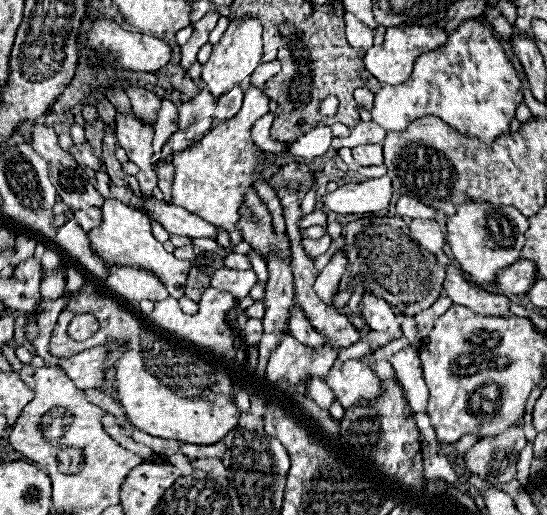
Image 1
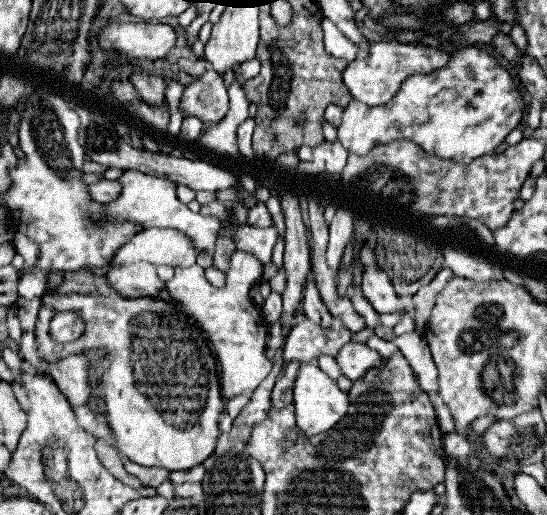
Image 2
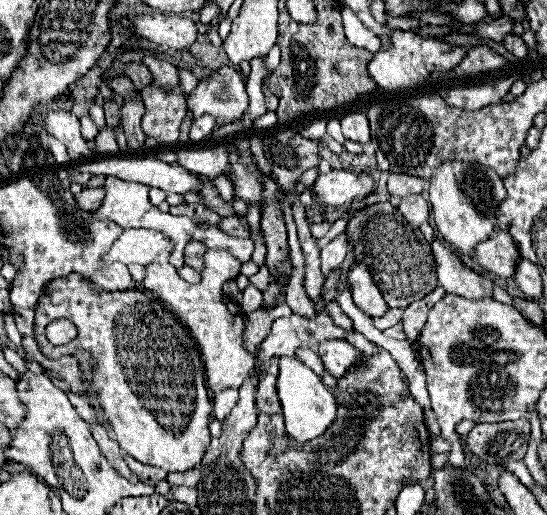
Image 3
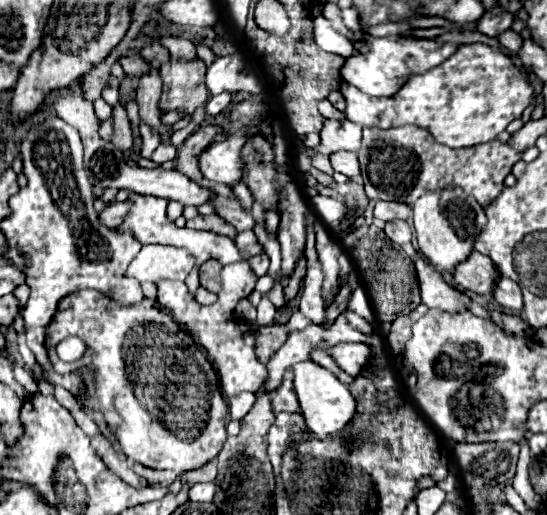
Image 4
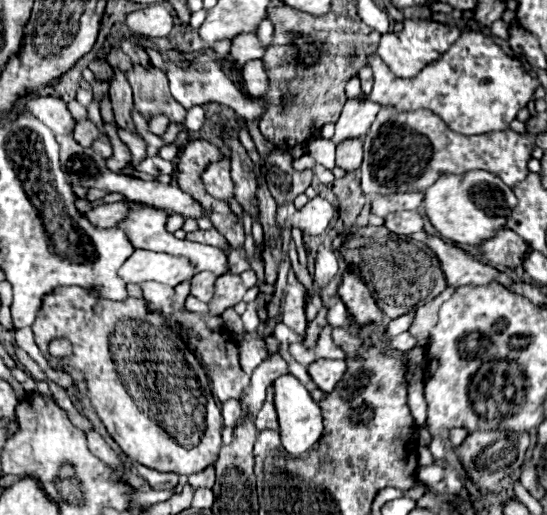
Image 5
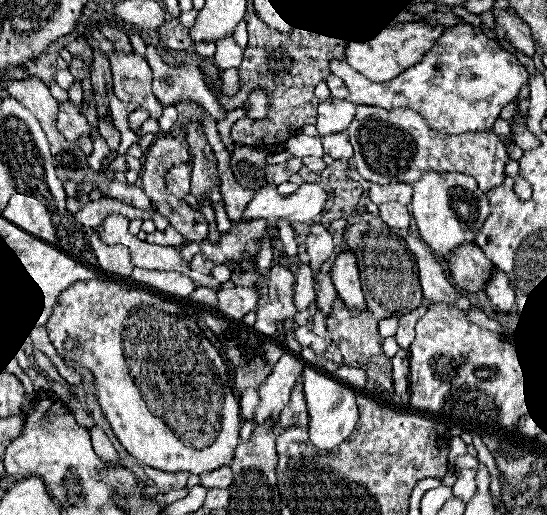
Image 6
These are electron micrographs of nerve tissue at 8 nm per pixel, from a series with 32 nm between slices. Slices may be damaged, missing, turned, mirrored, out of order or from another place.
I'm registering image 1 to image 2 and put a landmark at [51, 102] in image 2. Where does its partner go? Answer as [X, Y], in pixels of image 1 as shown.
[22, 146]

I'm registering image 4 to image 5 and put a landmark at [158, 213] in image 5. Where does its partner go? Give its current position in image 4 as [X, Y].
[158, 203]

